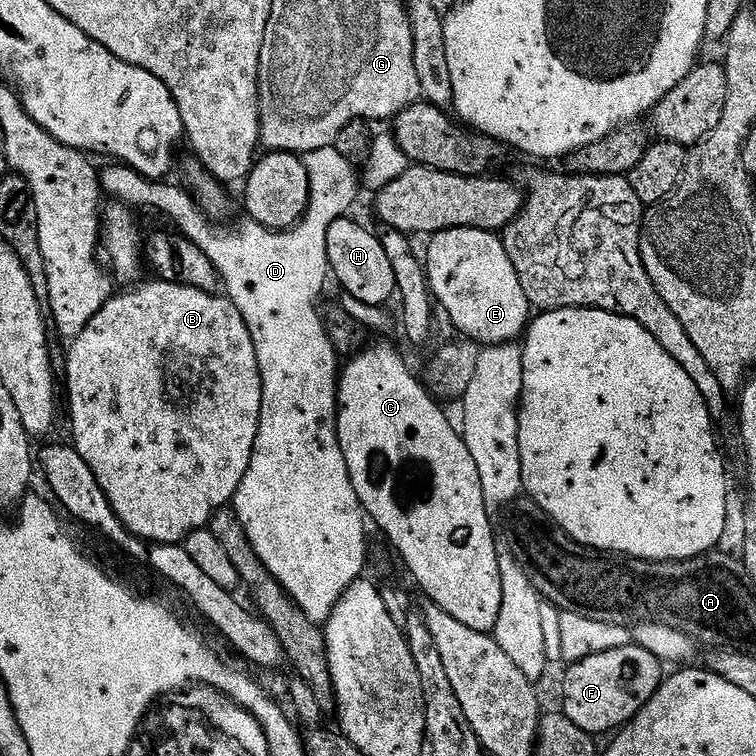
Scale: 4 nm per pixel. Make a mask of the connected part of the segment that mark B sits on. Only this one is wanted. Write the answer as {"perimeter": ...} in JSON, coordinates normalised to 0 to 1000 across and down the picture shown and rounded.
{"perimeter":[[[210,368],[202,372],[202,376],[187,374],[173,384],[164,384],[169,386],[160,392],[149,390],[130,410],[128,418],[114,431],[111,439],[94,451],[95,462],[90,466],[90,540],[95,544],[93,582],[124,624],[124,631],[139,649],[151,680],[165,693],[168,702],[194,716],[197,721],[242,721],[247,709],[279,694],[280,681],[288,673],[306,668],[315,643],[320,643],[320,632],[325,632],[347,548],[347,495],[341,489],[336,447],[331,447],[331,437],[320,415],[315,415],[300,390],[269,386],[249,376],[222,374]]]}

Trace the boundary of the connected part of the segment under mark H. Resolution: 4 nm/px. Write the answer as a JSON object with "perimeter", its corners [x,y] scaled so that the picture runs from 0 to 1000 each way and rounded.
{"perimeter":[[[456,288],[442,294],[442,299],[437,299],[437,310],[431,310],[434,353],[438,364],[455,380],[456,393],[474,394],[474,399],[484,399],[484,405],[496,407],[512,403],[512,397],[525,390],[524,369],[516,352],[516,341],[511,341],[511,331],[505,325],[503,312],[466,290]]]}

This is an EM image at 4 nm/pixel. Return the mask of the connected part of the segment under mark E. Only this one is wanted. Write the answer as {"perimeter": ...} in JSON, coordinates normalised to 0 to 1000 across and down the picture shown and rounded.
{"perimeter":[[[597,302],[575,308],[567,317],[566,380],[575,401],[587,406],[594,426],[610,439],[607,443],[635,458],[687,451],[701,427],[701,403],[665,316],[631,302]]]}

